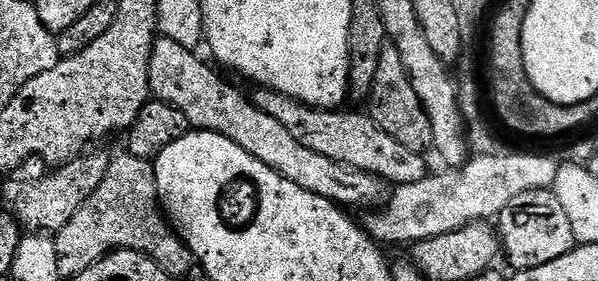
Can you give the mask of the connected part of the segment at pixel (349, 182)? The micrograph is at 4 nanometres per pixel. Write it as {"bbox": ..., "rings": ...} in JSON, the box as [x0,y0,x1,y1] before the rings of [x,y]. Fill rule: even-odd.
{"bbox":[149,36,385,207],"rings":[[[160,36],[151,49],[149,59],[152,94],[158,100],[177,107],[177,111],[185,115],[188,126],[233,139],[237,147],[249,151],[253,159],[261,159],[265,167],[273,167],[273,171],[289,179],[289,183],[297,183],[297,187],[305,187],[305,191],[313,191],[340,207],[384,200],[385,185],[378,177],[325,159],[325,155],[317,155],[317,151],[309,151],[309,147],[301,147],[301,143],[297,143],[297,139],[293,139],[293,135],[289,135],[289,131],[285,131],[277,119],[265,115],[248,98],[246,101],[233,86],[226,85],[199,55],[198,52],[181,47],[179,43],[173,43],[173,39]]]}

